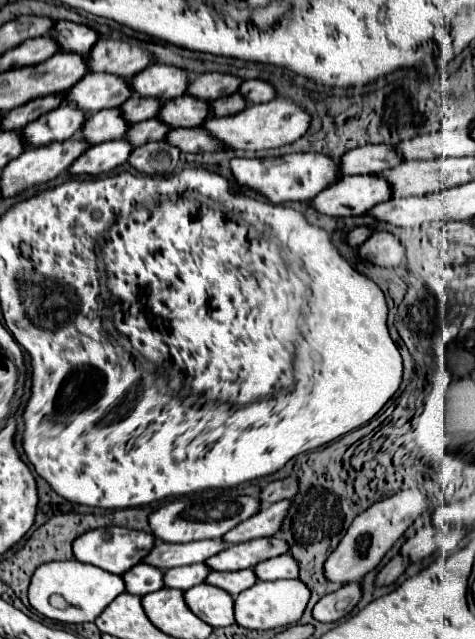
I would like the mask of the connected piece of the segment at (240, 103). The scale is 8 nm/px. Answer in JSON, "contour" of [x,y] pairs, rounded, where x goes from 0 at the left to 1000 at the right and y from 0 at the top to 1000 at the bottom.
{"contour":[[[499,144],[486,147],[486,150],[469,150],[469,153],[457,153],[448,160],[440,160],[440,169],[444,169],[444,178],[448,182],[482,182],[482,178],[499,178],[516,169],[516,156],[512,150],[503,150]]]}

